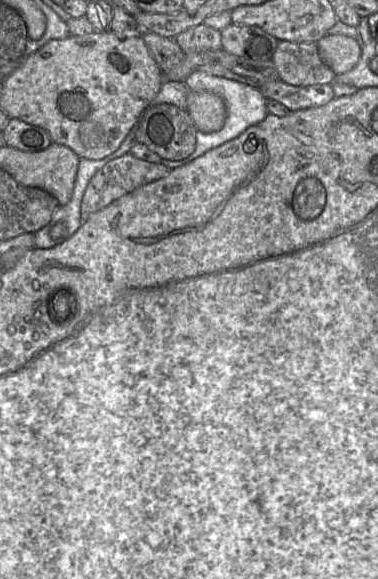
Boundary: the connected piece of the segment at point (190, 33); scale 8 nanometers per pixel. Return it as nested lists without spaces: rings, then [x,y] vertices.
[[[204,24],[188,28],[174,37],[174,40],[185,55],[222,48],[220,31]]]

